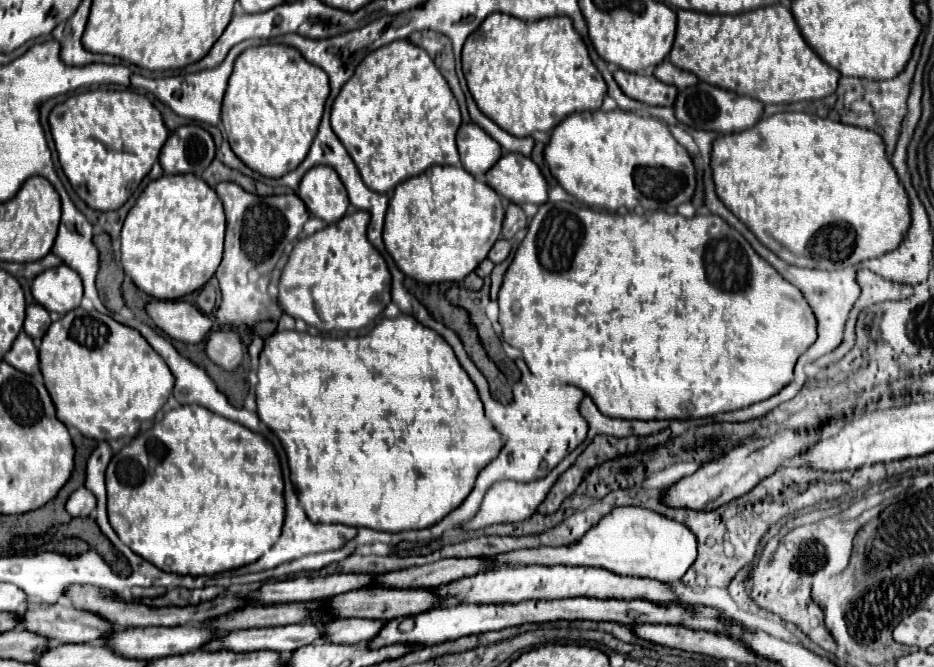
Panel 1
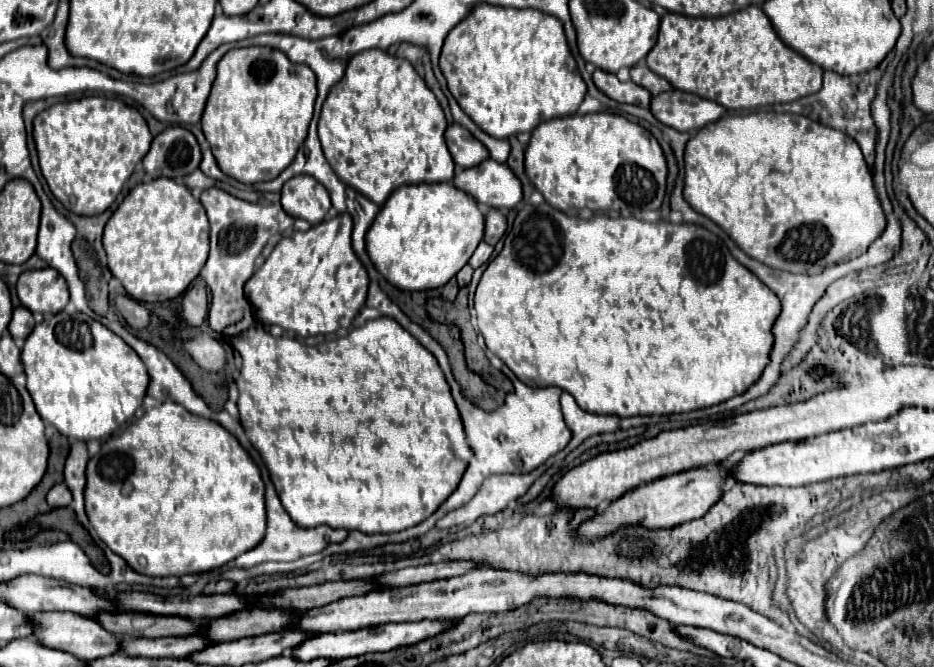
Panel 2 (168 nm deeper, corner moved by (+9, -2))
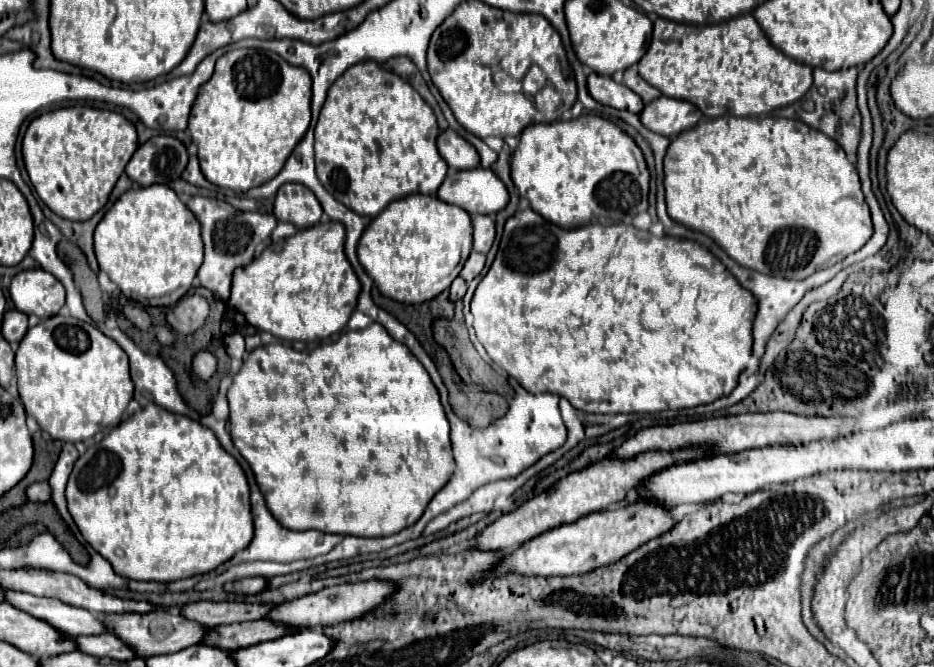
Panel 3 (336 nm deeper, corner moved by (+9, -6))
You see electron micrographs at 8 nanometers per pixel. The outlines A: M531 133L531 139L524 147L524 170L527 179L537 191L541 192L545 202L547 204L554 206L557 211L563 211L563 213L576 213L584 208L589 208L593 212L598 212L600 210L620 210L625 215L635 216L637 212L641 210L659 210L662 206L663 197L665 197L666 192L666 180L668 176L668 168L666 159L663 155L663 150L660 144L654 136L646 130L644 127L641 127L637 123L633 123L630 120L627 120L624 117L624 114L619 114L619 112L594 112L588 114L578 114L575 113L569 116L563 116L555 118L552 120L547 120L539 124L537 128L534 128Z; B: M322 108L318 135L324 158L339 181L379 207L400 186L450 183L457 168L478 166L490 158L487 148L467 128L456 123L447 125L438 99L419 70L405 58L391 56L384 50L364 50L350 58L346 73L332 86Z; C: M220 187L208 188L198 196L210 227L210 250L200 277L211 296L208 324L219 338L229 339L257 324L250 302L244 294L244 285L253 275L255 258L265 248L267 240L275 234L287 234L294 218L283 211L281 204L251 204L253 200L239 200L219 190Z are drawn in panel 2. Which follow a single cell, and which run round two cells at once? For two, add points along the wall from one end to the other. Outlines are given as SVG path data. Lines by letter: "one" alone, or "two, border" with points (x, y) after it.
A: one
B: two, border (448, 126), (443, 133), (444, 141), (452, 161), (457, 167)
C: one

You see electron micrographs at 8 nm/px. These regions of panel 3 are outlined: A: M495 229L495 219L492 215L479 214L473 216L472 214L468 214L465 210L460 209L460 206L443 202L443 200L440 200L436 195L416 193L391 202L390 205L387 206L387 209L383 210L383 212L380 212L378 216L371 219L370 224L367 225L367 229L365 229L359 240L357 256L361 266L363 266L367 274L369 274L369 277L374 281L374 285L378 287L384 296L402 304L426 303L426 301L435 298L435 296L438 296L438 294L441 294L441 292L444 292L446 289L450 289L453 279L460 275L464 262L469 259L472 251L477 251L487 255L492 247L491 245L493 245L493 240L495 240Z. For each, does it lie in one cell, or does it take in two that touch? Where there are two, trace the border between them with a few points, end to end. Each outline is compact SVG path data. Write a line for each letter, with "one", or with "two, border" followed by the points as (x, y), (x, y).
A: two, border (473, 216), (472, 233), (473, 250)

